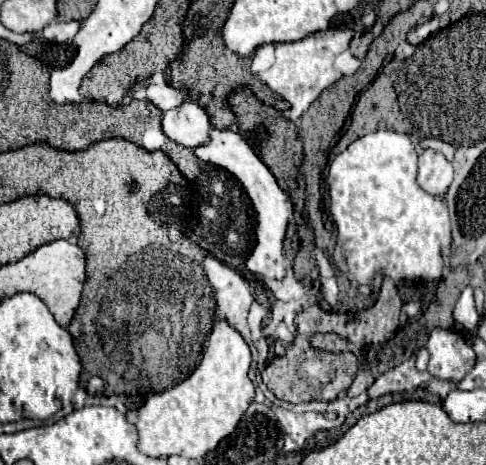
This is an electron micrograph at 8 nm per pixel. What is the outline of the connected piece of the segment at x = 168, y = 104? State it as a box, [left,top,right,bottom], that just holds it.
[130,72,186,111]

